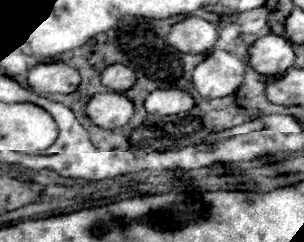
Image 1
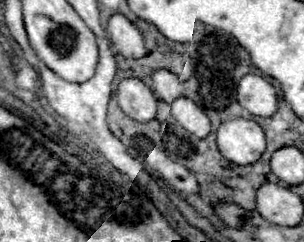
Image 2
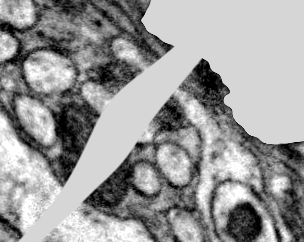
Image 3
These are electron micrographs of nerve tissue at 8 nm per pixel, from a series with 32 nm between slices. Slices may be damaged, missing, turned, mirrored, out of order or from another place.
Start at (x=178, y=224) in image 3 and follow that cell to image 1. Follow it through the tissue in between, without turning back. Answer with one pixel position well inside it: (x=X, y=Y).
(x=59, y=77)

